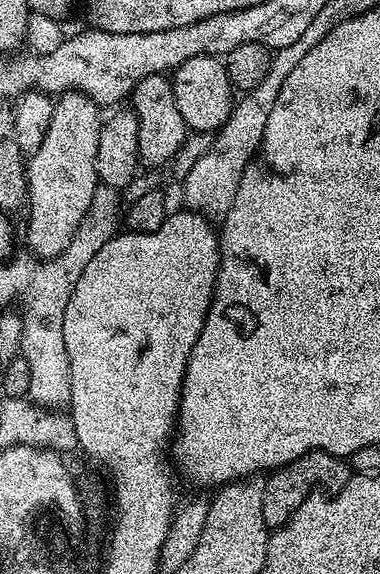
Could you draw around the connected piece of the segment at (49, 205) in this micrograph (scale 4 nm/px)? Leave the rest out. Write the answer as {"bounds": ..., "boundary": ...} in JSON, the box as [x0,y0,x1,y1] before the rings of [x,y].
{"bounds":[26,90,103,260],"boundary":[[[70,90],[57,96],[52,121],[48,125],[48,133],[40,145],[29,156],[26,165],[26,193],[30,220],[26,223],[26,239],[30,247],[43,260],[54,259],[72,241],[78,232],[78,226],[84,221],[88,209],[94,200],[94,193],[100,186],[98,177],[98,138],[102,132],[103,120],[98,119],[100,107],[81,91]]]}

